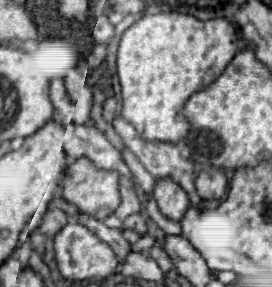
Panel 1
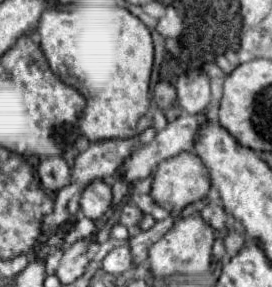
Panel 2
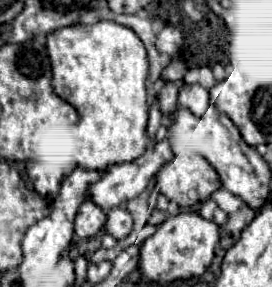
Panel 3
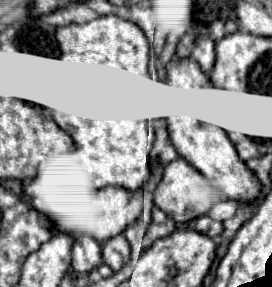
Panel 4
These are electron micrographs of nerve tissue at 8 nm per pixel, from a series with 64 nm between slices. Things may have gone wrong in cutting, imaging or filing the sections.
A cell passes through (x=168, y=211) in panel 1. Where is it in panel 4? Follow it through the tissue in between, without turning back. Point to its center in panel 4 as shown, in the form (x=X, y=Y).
(x=86, y=252)

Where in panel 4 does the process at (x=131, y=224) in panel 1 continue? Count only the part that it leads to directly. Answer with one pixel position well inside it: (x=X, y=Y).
(x=117, y=252)

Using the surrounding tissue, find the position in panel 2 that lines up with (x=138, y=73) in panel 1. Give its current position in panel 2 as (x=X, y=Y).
(x=131, y=64)

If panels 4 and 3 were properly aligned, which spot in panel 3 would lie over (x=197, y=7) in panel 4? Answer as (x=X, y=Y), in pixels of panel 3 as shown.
(x=188, y=52)

